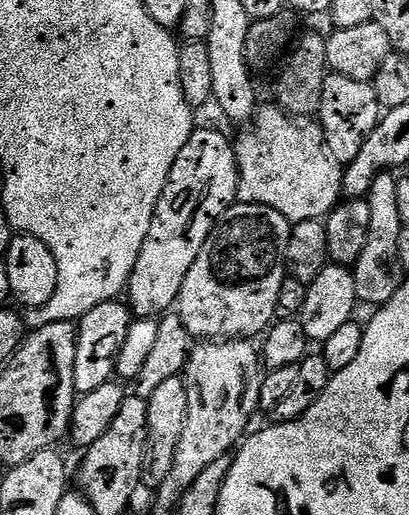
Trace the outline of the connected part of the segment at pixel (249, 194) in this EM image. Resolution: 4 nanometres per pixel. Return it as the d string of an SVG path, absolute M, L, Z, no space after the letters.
M276 104L265 110L265 146L240 146L237 152L237 197L246 206L275 208L279 216L291 224L303 220L324 219L342 201L342 163L336 162L325 146L325 137L320 125L313 120L298 120Z

